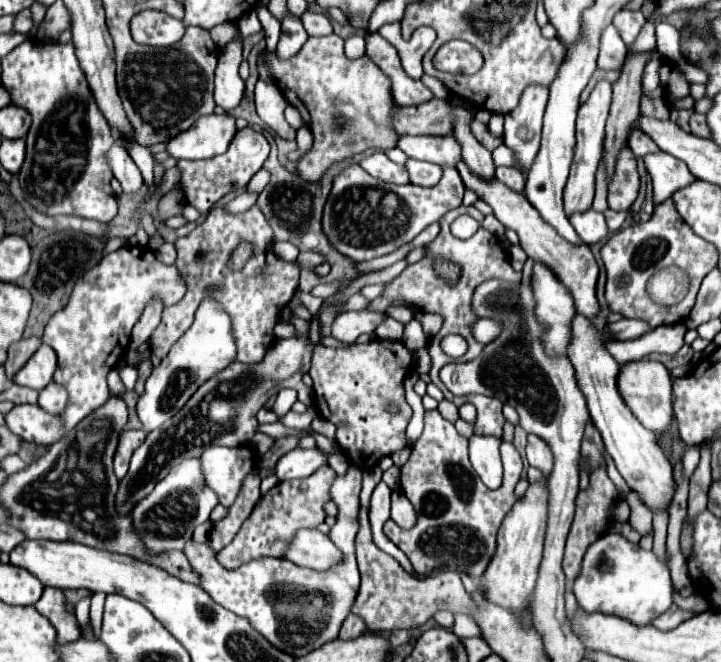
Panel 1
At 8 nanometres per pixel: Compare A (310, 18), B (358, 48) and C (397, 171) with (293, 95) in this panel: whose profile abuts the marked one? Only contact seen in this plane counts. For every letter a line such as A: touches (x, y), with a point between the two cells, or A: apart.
A: touches (321, 35)
B: touches (348, 56)
C: touches (377, 149)

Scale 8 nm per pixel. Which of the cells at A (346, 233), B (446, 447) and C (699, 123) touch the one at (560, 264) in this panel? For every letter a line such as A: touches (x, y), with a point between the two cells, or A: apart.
A: touches (460, 177)
B: apart
C: apart

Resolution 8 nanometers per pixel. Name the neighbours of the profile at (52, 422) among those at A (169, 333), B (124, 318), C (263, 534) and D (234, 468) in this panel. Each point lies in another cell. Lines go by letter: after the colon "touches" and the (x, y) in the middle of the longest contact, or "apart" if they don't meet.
A: apart
B: touches (61, 424)
C: apart
D: apart

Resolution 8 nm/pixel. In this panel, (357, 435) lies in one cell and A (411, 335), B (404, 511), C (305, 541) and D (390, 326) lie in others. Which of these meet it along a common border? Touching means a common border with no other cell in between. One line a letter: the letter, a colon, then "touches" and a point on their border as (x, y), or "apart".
A: touches (407, 346)
B: apart
C: apart
D: touches (388, 338)

